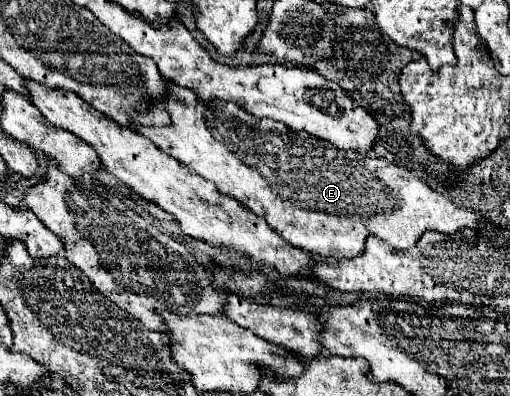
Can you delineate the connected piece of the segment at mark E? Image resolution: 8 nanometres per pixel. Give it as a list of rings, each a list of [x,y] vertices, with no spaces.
[[[171,85],[167,111],[173,121],[171,127],[139,127],[137,131],[151,139],[161,151],[191,167],[203,179],[213,181],[221,193],[235,197],[255,215],[263,213],[265,221],[285,235],[289,243],[297,243],[297,247],[323,257],[363,255],[369,235],[377,235],[393,249],[403,251],[413,247],[425,231],[455,233],[461,227],[475,229],[485,221],[479,211],[455,205],[449,191],[435,187],[439,181],[425,171],[405,169],[383,157],[361,157],[355,151],[341,151],[339,147],[325,143],[325,139],[317,139],[305,131],[295,133],[279,121],[253,119],[253,115],[243,113],[235,103],[217,99],[205,103],[191,89]]]

